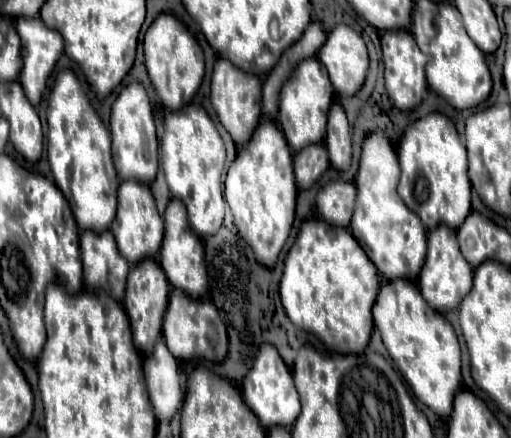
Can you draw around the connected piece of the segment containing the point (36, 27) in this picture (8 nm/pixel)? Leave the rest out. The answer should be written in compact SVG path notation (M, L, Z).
M39 16L17 18L17 32L21 38L21 84L33 106L39 104L47 78L63 52L63 38L59 32L47 28Z

